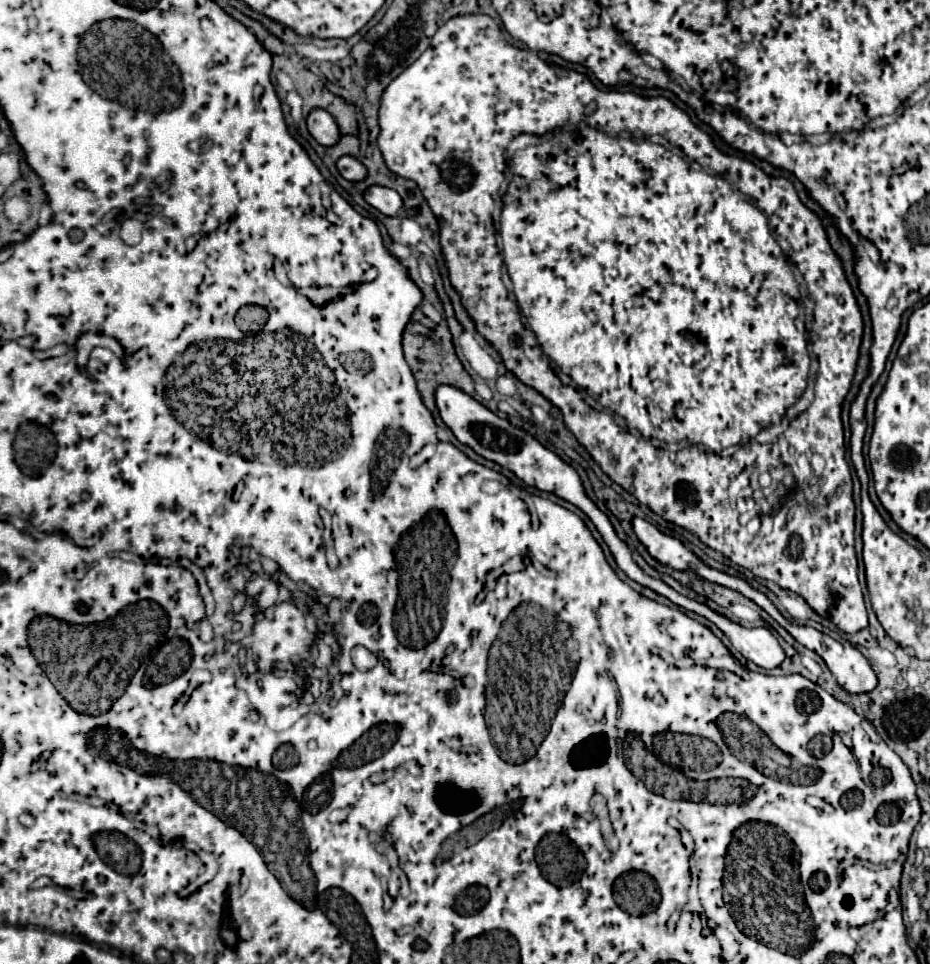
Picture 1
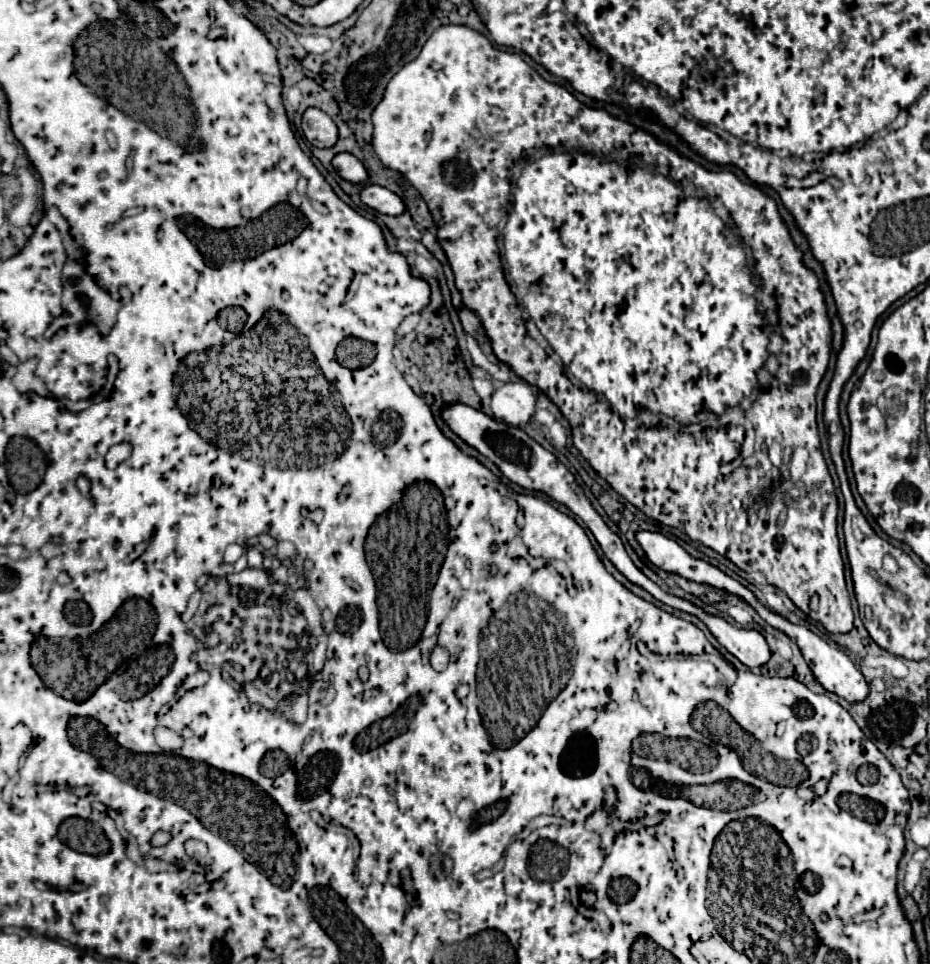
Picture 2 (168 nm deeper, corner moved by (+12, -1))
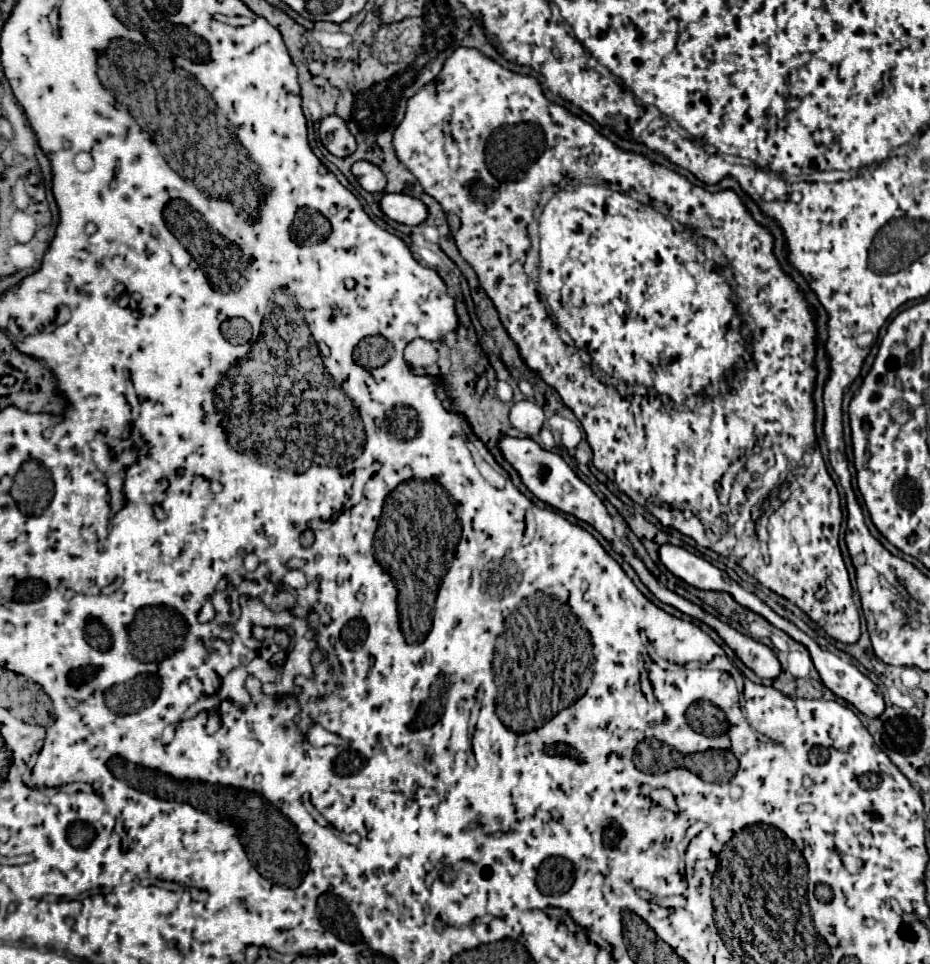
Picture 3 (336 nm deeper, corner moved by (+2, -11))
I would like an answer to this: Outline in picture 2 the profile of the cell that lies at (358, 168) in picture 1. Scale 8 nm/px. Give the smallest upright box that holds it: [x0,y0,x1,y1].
[332,152,368,184]

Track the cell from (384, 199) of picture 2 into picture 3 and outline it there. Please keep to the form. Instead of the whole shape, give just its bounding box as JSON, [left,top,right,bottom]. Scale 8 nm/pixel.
[380,194,428,226]

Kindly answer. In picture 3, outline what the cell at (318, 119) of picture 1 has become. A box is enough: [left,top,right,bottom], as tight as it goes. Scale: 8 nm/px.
[320,116,356,156]

